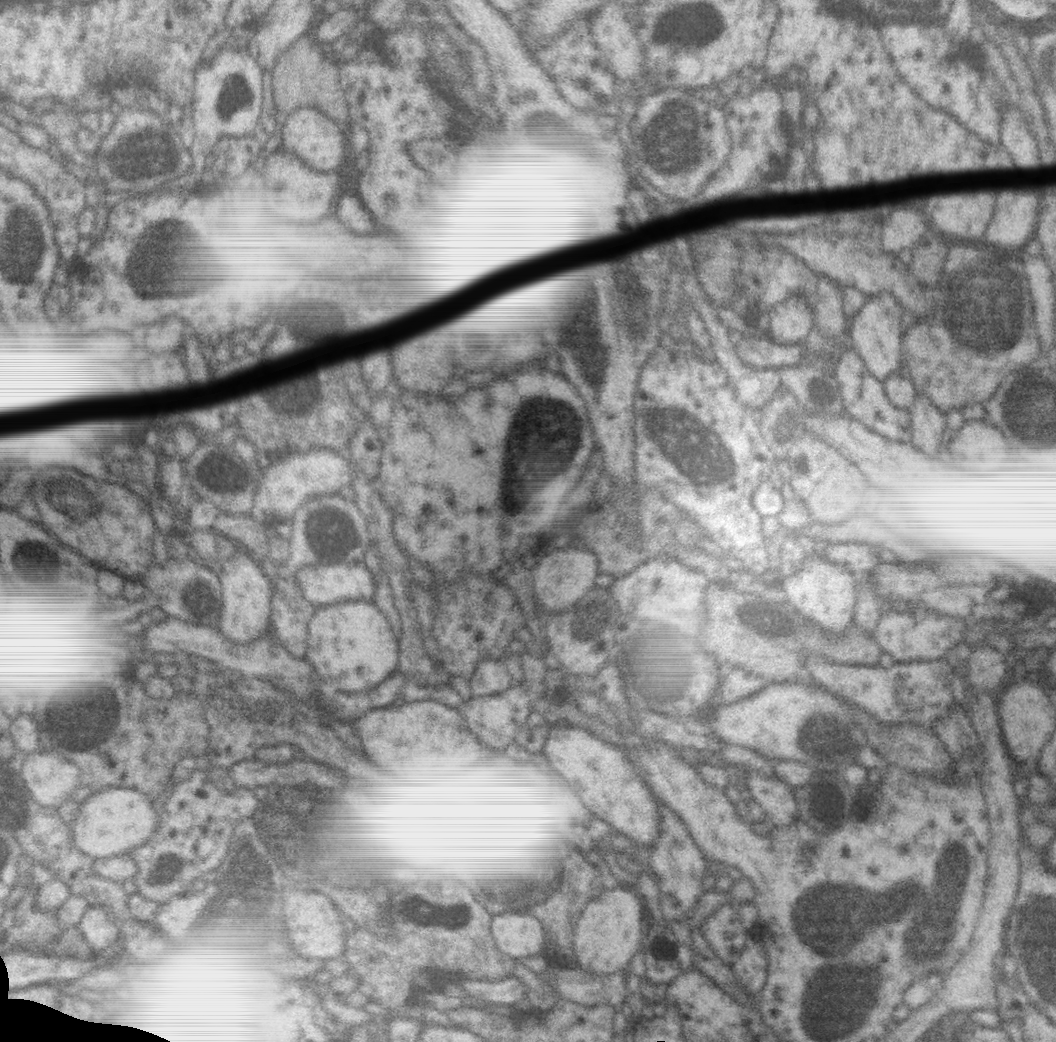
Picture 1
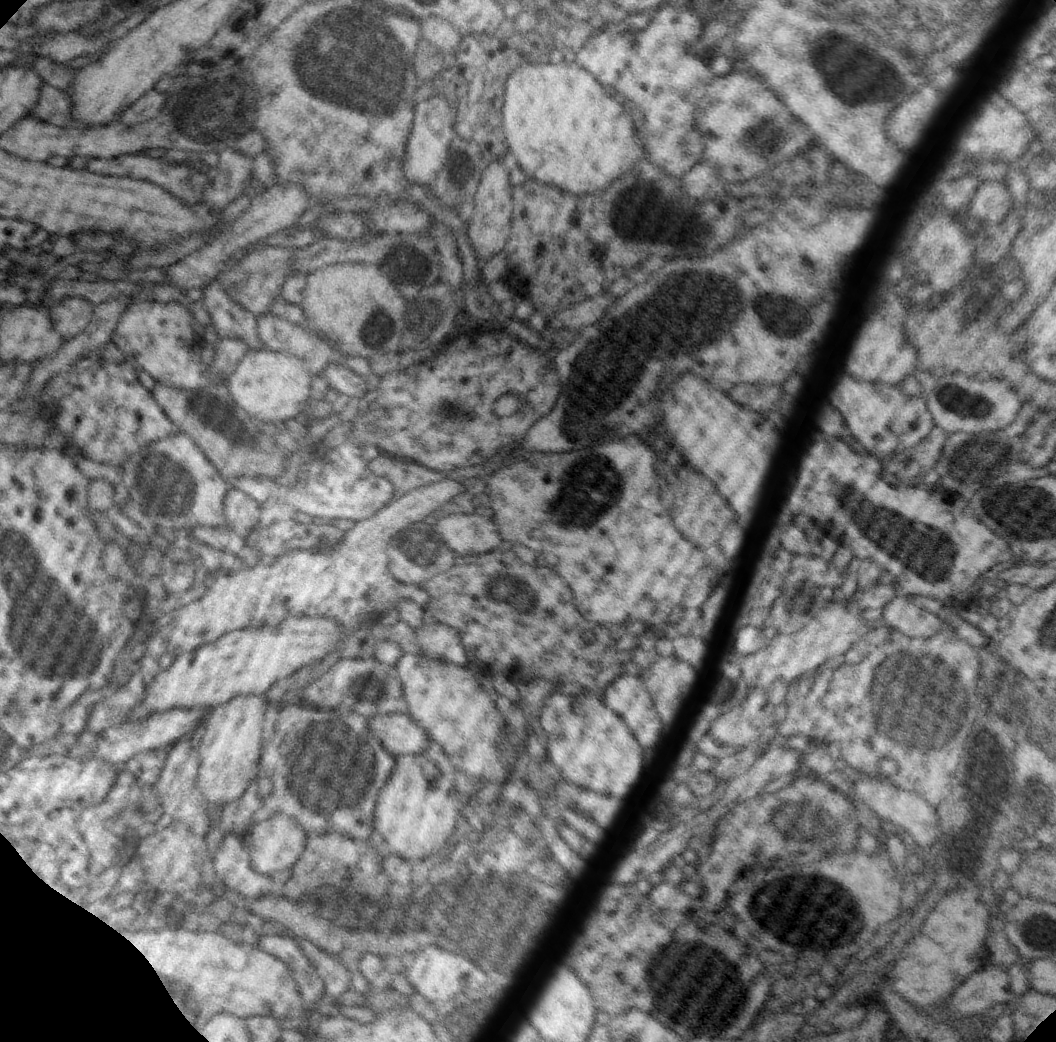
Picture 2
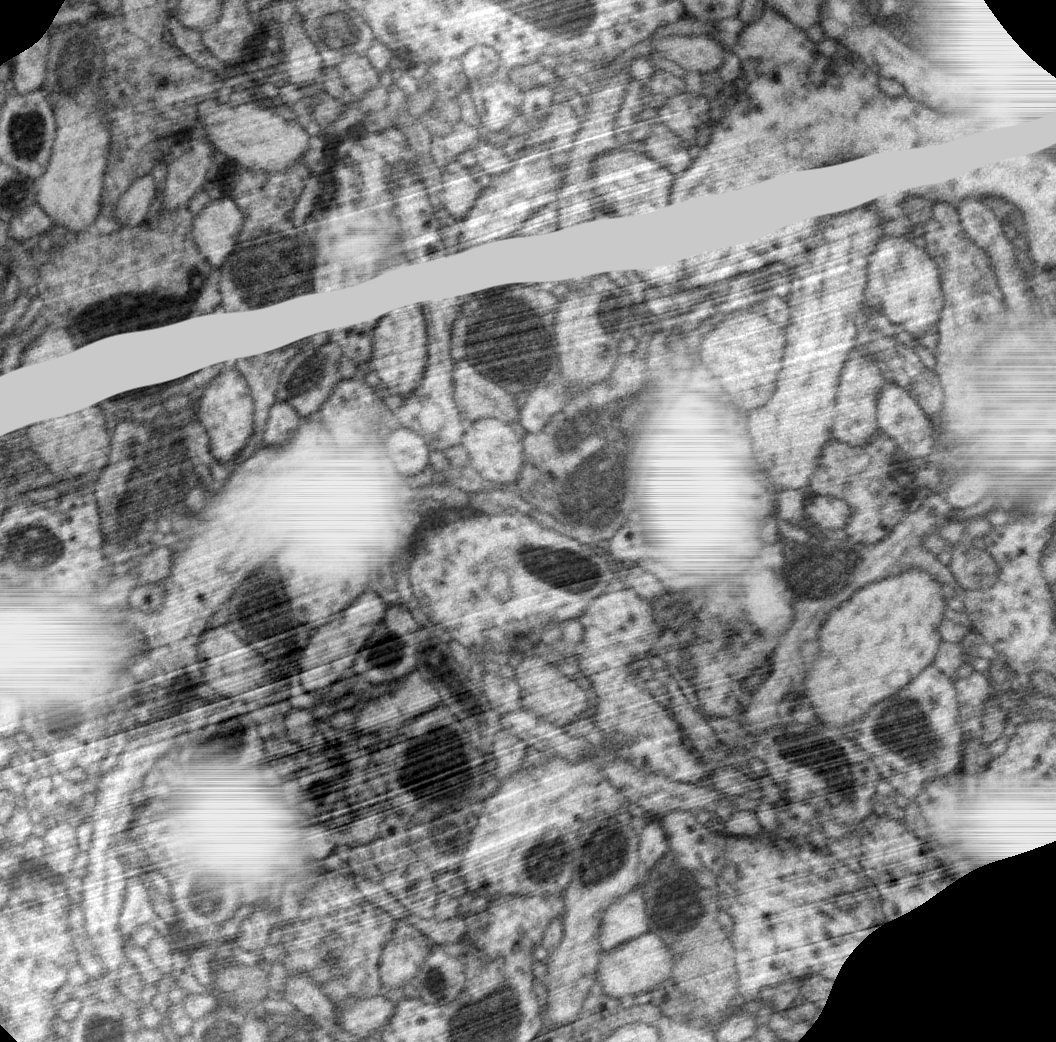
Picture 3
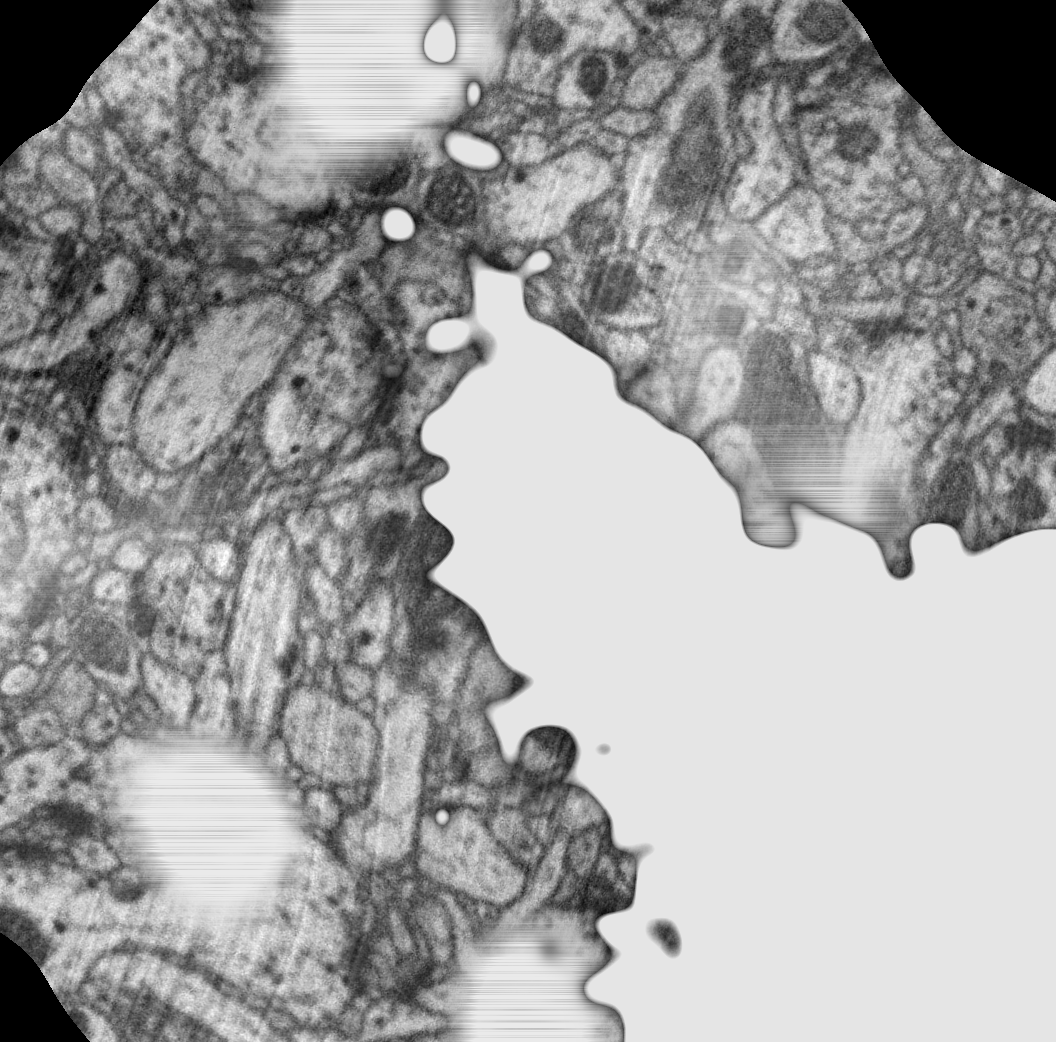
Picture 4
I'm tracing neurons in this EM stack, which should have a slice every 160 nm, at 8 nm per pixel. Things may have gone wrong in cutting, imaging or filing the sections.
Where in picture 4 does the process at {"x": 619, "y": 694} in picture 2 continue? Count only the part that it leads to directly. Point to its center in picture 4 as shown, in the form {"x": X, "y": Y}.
{"x": 721, "y": 380}

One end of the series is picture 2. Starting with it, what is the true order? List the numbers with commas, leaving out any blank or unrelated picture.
2, 1, 3, 4

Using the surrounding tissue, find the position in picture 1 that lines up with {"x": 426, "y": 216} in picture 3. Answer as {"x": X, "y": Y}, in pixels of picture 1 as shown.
{"x": 653, "y": 784}

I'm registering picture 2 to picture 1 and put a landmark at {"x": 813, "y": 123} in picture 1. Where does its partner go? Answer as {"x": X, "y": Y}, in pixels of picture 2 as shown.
{"x": 620, "y": 22}

